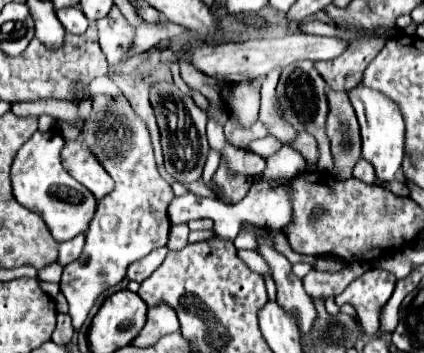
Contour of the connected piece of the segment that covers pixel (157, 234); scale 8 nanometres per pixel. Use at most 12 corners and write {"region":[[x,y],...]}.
{"region":[[124,97],[82,141],[114,179],[60,289],[74,329],[130,263],[166,245],[174,193]]}

